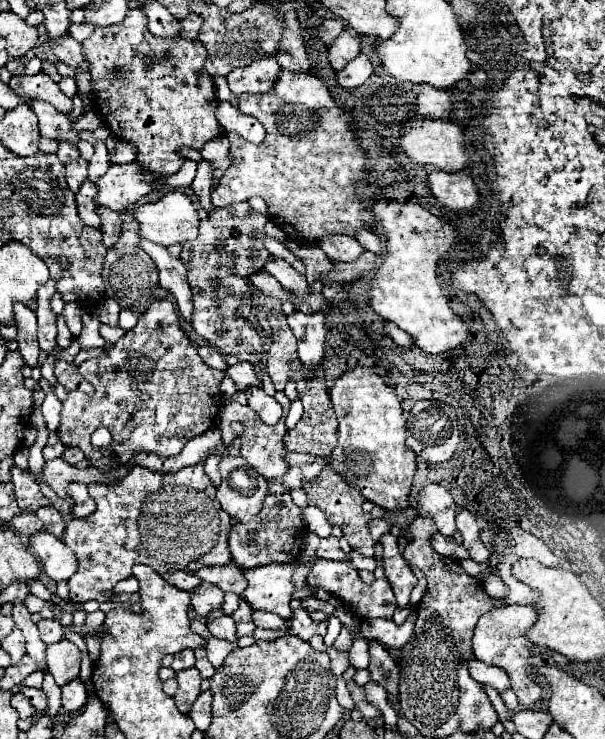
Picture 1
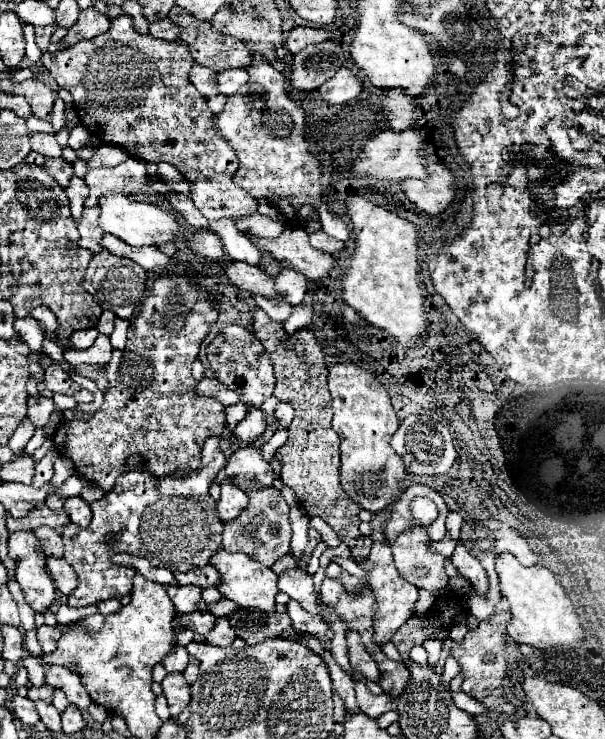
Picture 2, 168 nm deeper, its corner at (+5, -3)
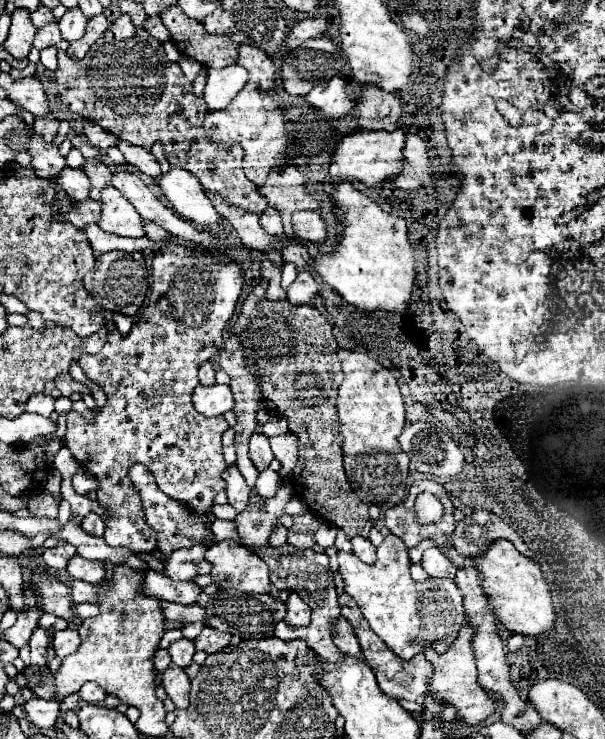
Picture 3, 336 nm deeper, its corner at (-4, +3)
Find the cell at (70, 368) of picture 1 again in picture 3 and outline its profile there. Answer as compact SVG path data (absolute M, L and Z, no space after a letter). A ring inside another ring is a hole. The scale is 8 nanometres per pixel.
M64 372L64 374L58 374L56 376L56 380L54 380L54 384L56 384L56 388L64 394L64 396L72 396L74 392L82 392L82 394L92 394L90 392L90 388L88 386L84 386L84 384L80 384L80 382L76 382L68 372Z

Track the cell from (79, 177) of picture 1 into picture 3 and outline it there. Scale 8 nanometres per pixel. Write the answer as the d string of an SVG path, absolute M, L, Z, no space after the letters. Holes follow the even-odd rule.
M34 136L28 144L28 154L32 156L32 168L42 178L56 178L62 168L66 168L66 158L58 152L58 146Z

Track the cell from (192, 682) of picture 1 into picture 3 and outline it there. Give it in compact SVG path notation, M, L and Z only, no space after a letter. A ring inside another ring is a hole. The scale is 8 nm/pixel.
M170 666L164 674L162 674L162 684L166 688L166 694L168 698L172 698L172 702L178 706L178 708L188 708L190 706L190 700L188 700L188 694L190 694L190 680L186 676L186 672L178 666Z

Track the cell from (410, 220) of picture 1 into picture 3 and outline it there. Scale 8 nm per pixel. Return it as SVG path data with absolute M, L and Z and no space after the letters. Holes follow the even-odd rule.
M349 182L334 184L334 200L346 212L342 222L342 240L330 254L316 260L316 270L348 304L362 310L406 312L416 280L416 252L408 242L408 224L384 212L374 200L356 190Z

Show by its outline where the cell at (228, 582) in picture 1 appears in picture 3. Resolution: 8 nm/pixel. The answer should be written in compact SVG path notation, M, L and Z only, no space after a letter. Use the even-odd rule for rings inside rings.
M208 546L180 548L172 556L162 556L166 564L166 576L174 580L194 580L196 574L210 574L212 566L204 558Z

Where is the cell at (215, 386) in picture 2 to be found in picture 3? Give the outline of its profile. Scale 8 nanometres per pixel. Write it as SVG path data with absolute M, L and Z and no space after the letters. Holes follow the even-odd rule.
M226 384L196 386L192 392L192 402L200 414L218 416L234 408L234 394Z

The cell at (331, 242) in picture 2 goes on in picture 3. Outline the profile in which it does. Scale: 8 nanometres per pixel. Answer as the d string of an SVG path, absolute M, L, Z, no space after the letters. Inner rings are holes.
M296 212L292 216L292 226L294 226L294 234L304 240L310 242L328 240L328 228L322 222L322 218L318 218L318 212Z

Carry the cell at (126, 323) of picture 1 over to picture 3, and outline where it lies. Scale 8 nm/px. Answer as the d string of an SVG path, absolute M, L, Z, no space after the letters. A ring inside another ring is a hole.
M112 314L112 320L114 320L114 324L116 324L116 328L118 328L118 332L120 332L122 336L126 336L126 334L132 330L132 326L134 326L132 318L122 316L122 314Z

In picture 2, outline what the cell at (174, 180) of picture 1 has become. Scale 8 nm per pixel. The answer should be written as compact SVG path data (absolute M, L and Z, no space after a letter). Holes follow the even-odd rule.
M129 158L127 162L115 166L115 168L97 168L89 170L85 174L85 184L89 186L89 198L85 200L85 206L97 206L99 196L107 190L115 192L135 192L149 188L145 162L137 158Z

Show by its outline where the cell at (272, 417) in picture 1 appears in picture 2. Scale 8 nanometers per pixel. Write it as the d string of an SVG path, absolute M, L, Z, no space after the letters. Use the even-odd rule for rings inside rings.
M253 408L247 412L245 420L239 422L235 426L235 438L239 440L239 444L243 444L243 448L251 446L251 440L259 438L265 432L267 424L265 424L265 412L261 412L259 408Z

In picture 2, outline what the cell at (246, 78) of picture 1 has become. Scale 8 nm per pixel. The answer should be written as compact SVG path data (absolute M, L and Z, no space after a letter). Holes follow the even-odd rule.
M239 68L239 70L227 70L227 72L215 72L217 78L217 92L231 96L235 94L243 84L247 84L247 70Z

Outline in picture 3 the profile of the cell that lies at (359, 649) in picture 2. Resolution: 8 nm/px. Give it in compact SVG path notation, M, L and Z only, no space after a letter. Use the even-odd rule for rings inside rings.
M340 618L340 620L334 624L334 630L336 630L336 636L334 636L336 646L338 646L344 654L348 654L348 656L358 658L358 660L364 660L360 642L358 642L358 638L356 638L356 634L354 634L350 622L348 622L346 618Z

